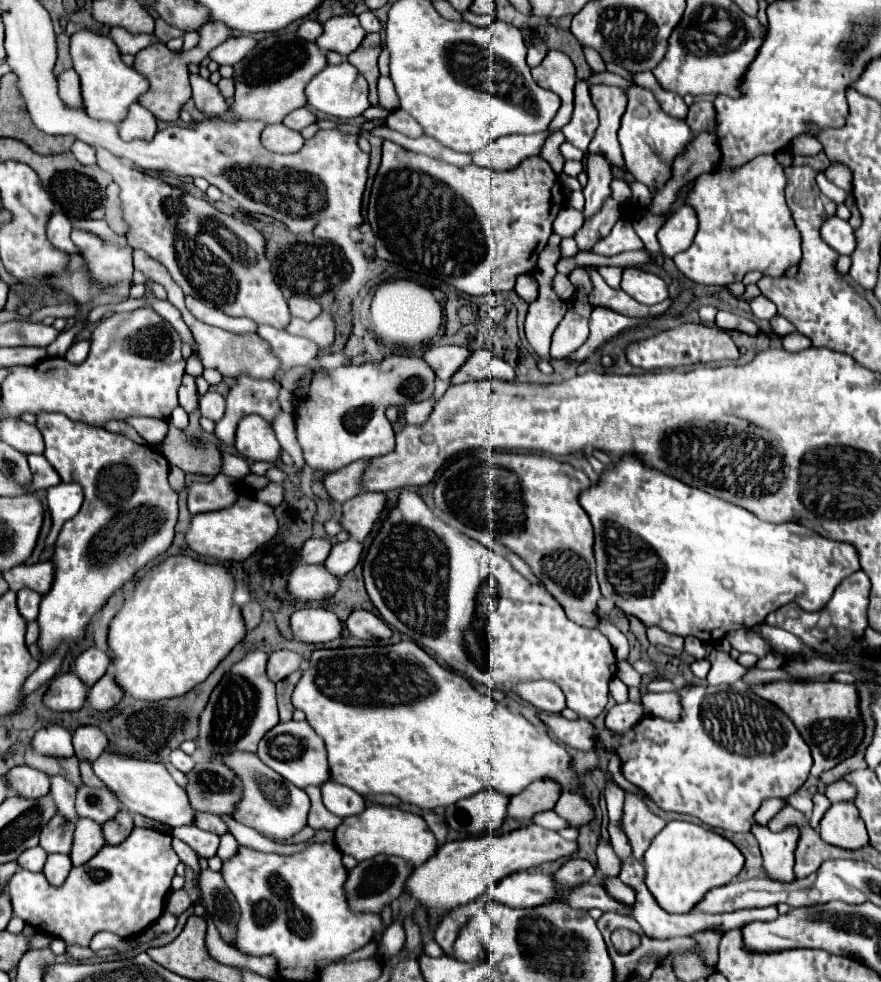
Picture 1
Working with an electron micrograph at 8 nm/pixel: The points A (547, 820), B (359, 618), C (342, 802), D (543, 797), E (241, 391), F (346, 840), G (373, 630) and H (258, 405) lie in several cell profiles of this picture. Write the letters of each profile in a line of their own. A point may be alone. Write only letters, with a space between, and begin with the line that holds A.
A
B G
C
D
E H
F

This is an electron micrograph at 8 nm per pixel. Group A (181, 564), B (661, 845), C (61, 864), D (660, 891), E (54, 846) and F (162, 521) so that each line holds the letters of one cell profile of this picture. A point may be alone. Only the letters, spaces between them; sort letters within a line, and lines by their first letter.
A
B D
C
E
F

